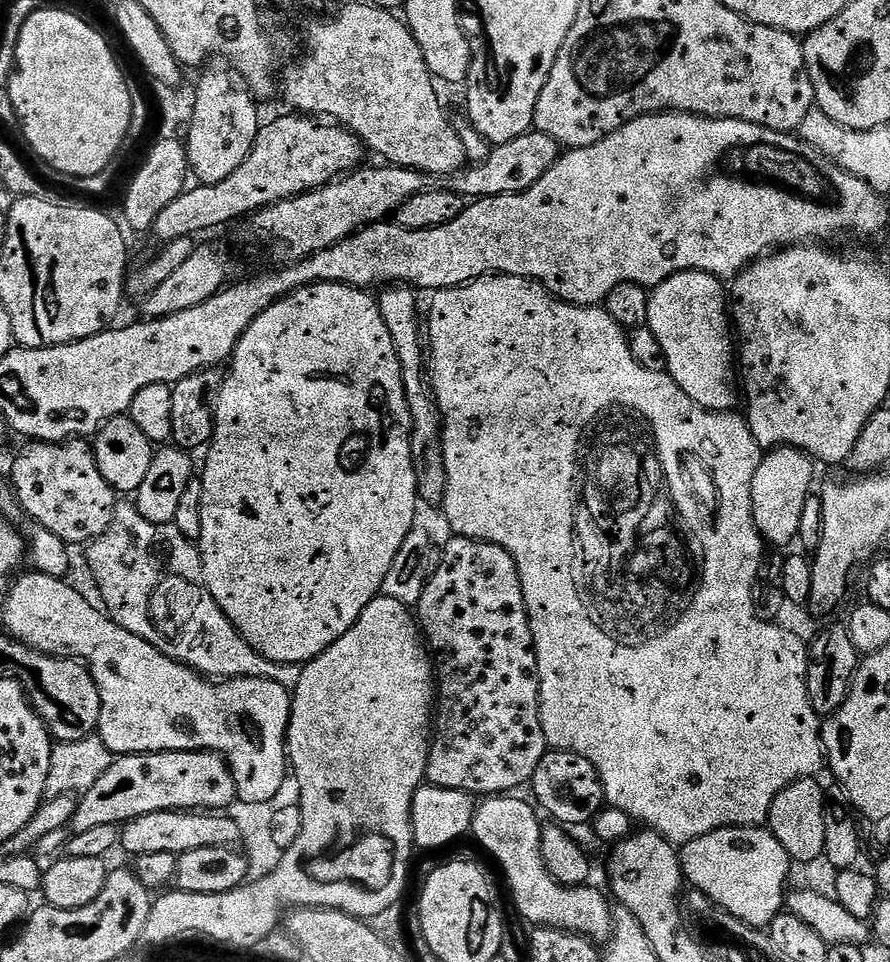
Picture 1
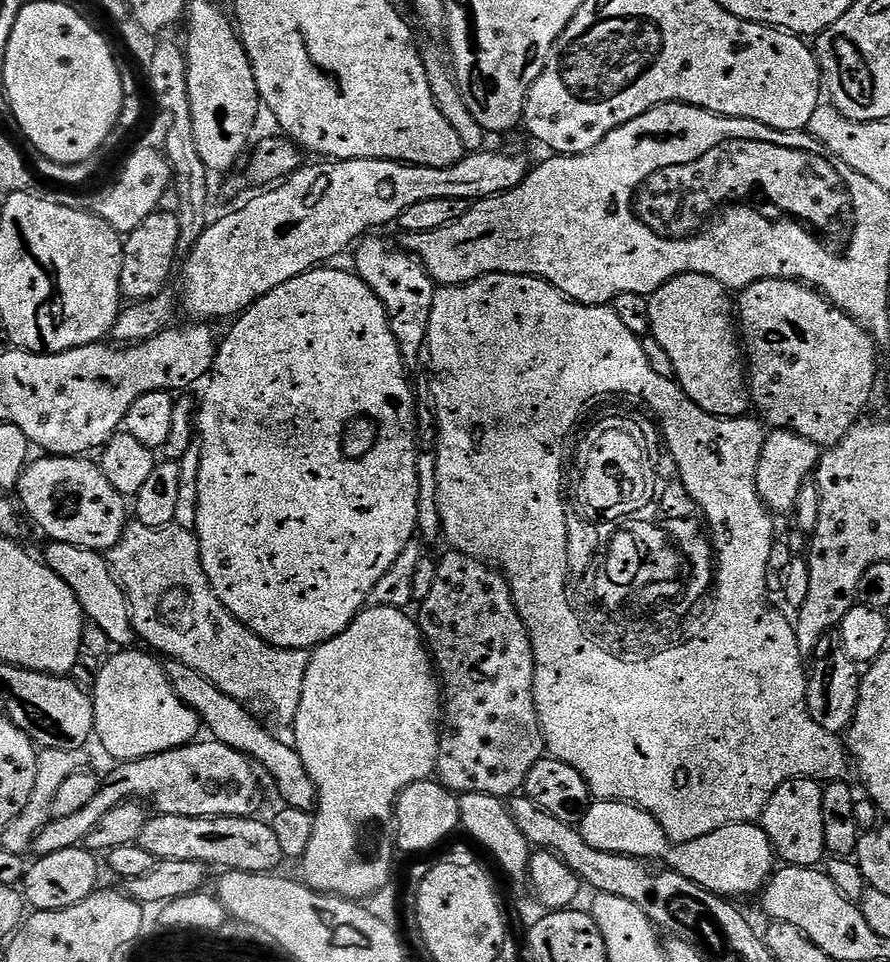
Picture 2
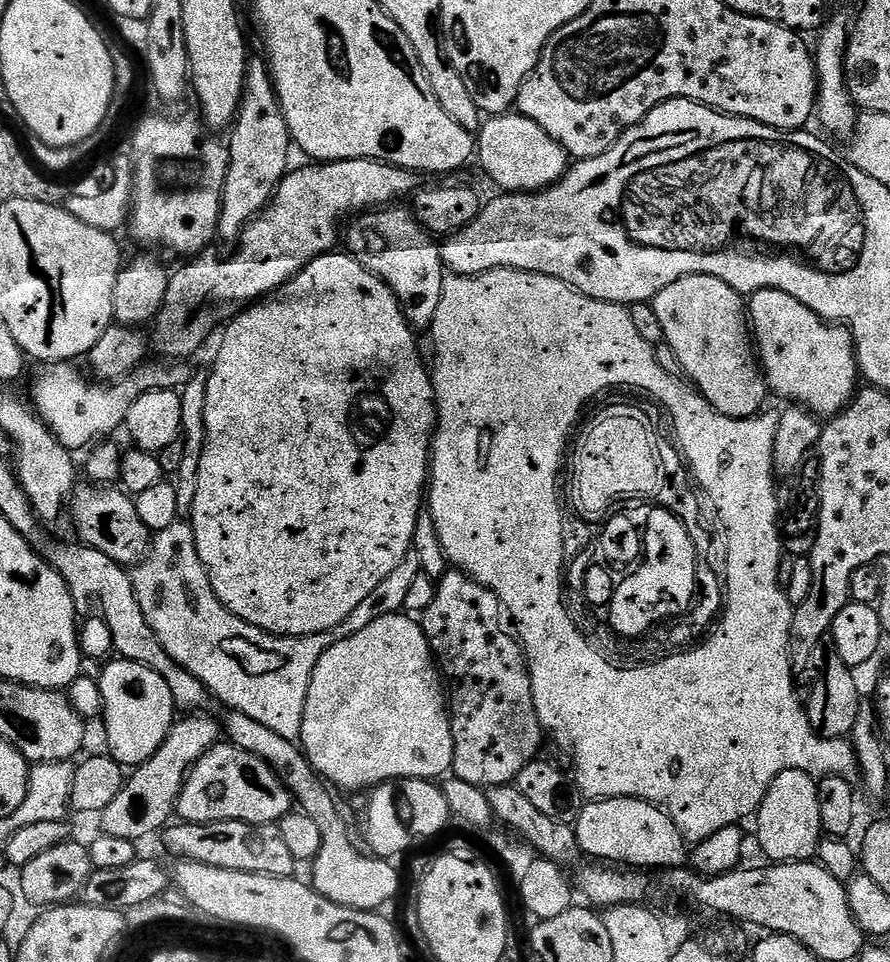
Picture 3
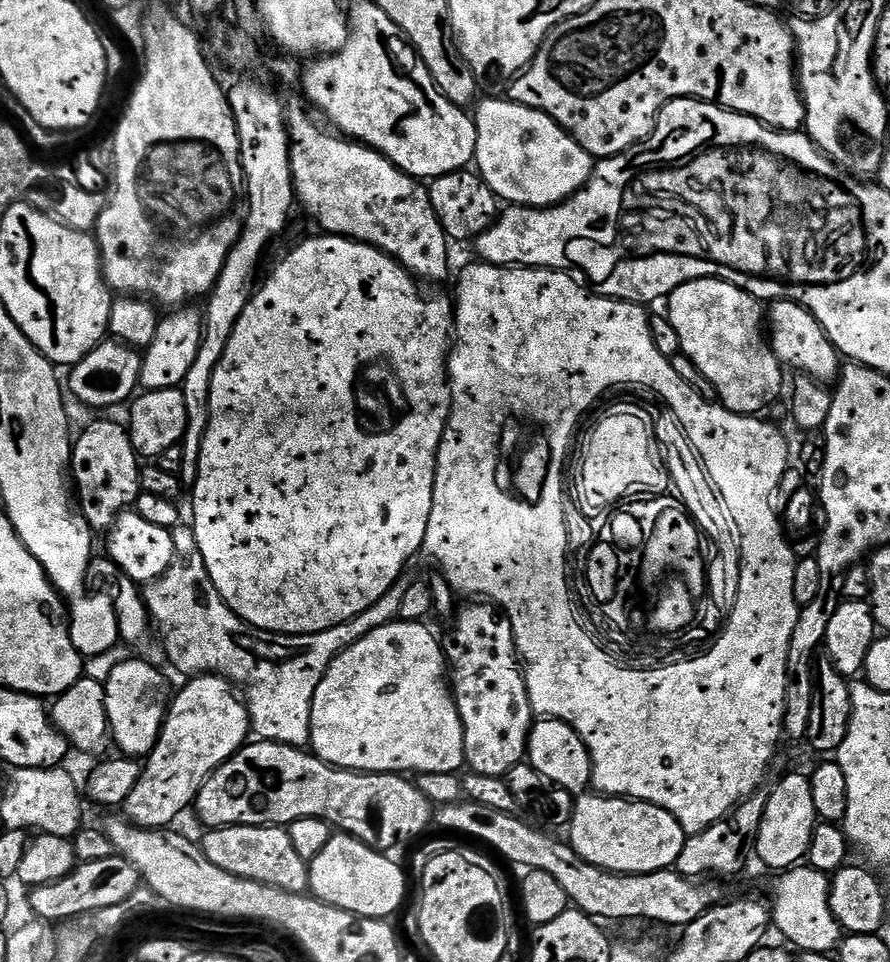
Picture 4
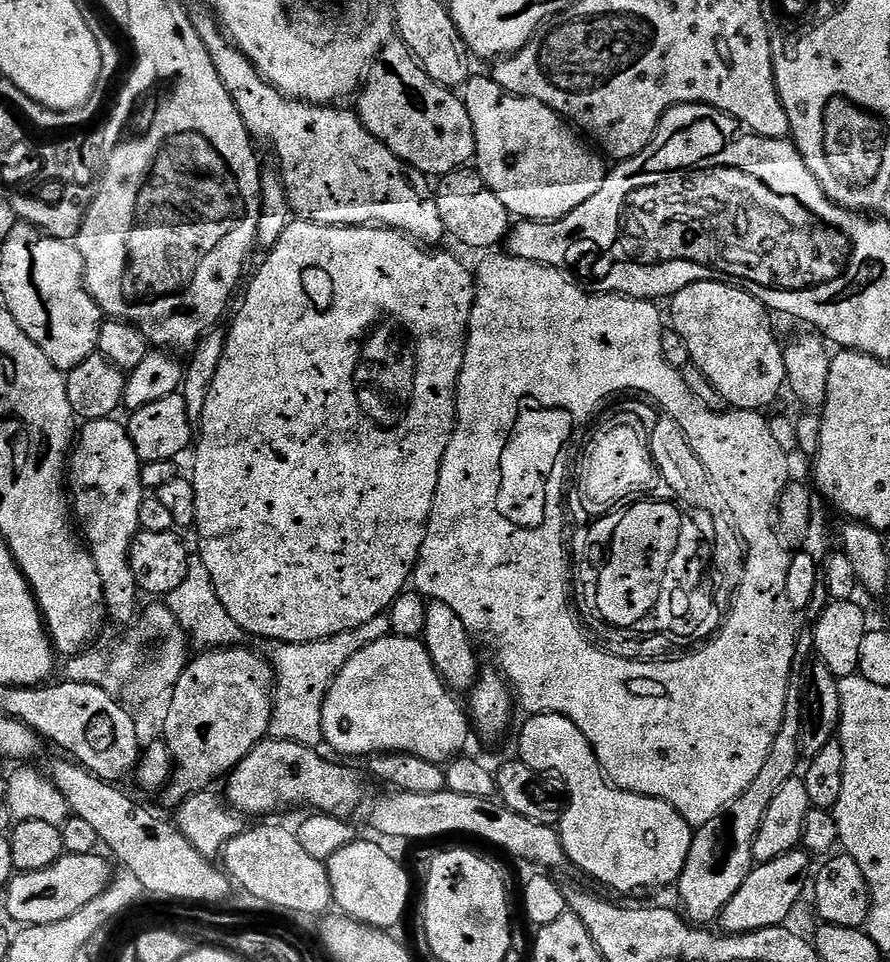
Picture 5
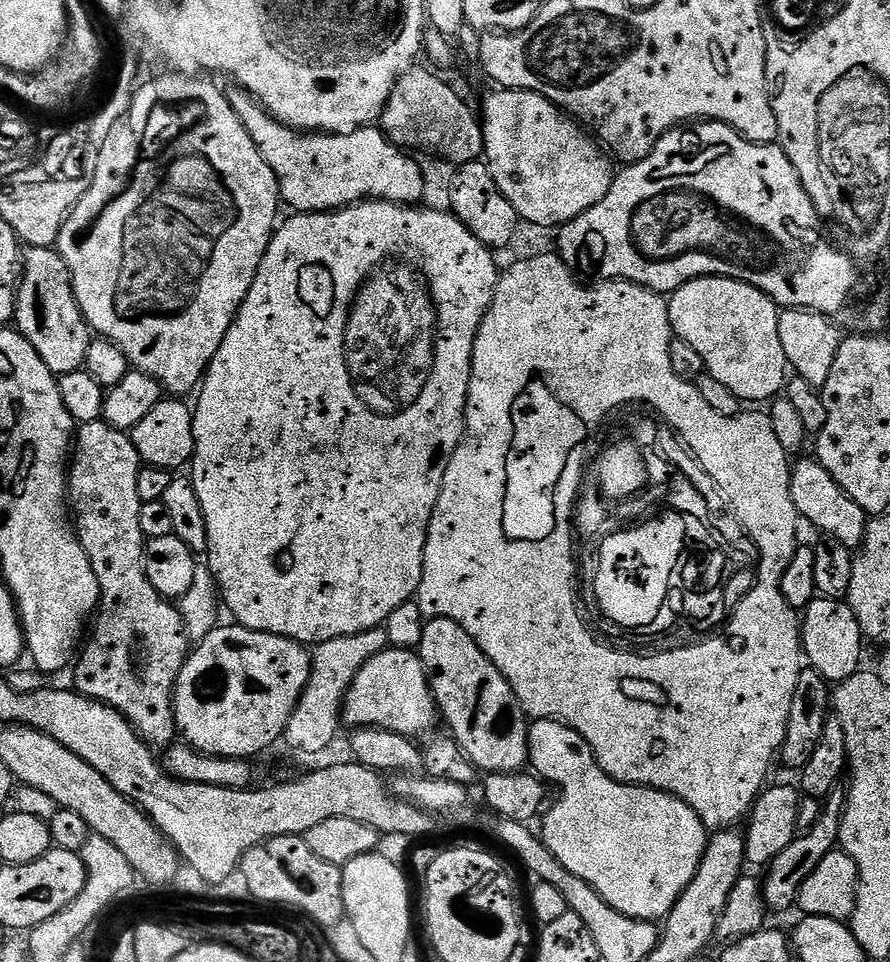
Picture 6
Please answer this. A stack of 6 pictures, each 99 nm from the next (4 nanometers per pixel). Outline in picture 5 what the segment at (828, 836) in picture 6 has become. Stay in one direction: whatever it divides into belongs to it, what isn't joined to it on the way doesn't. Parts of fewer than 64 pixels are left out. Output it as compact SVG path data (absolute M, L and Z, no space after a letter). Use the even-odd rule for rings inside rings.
M793 850L765 864L756 864L746 882L742 882L738 894L734 894L730 902L726 902L724 912L718 921L719 927L724 927L721 929L729 934L766 930L766 926L787 925L788 915L795 910L796 903L806 896L804 879L808 876L808 860L808 852Z

